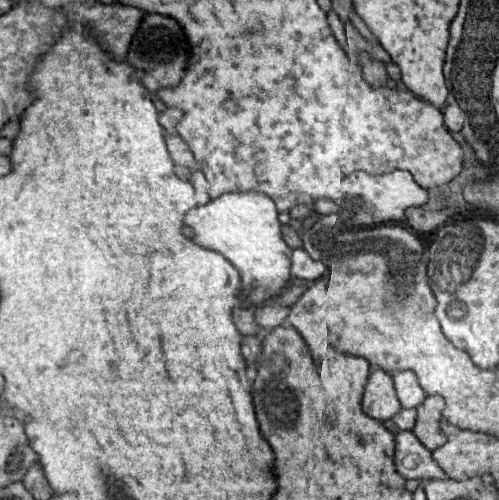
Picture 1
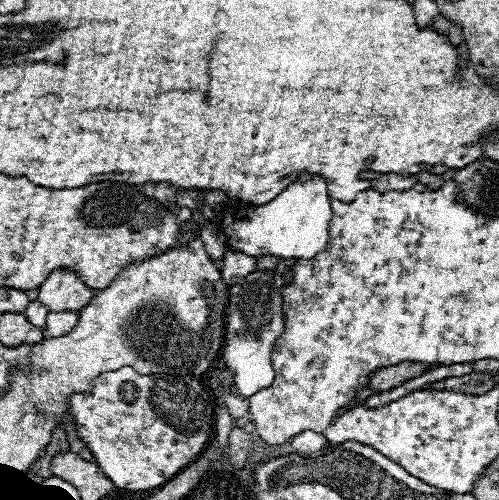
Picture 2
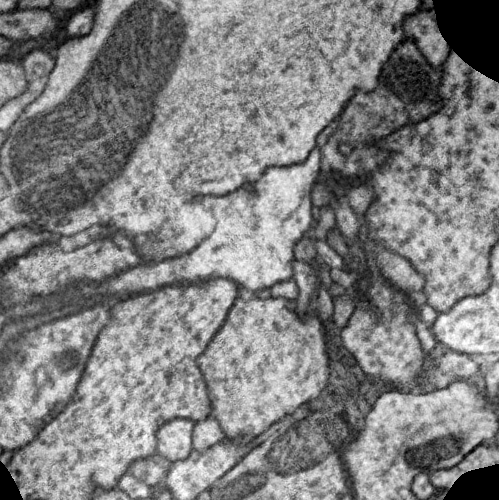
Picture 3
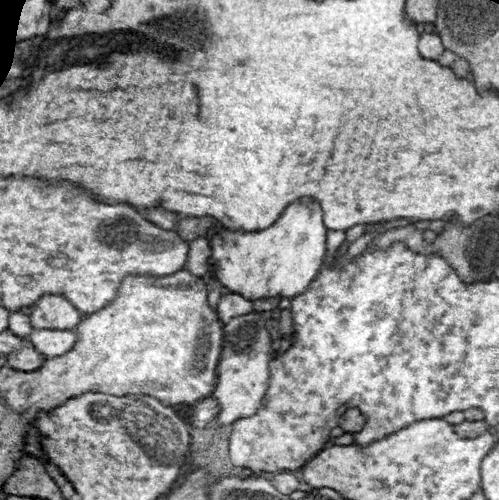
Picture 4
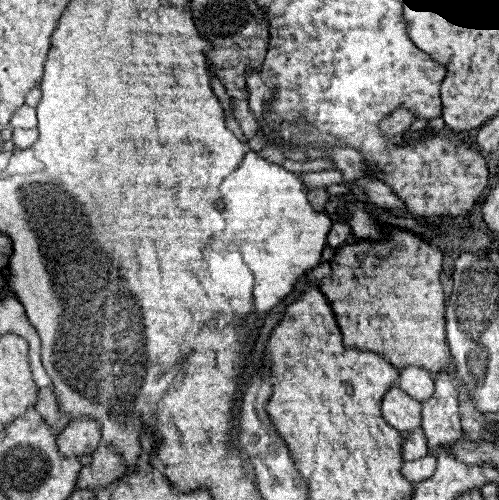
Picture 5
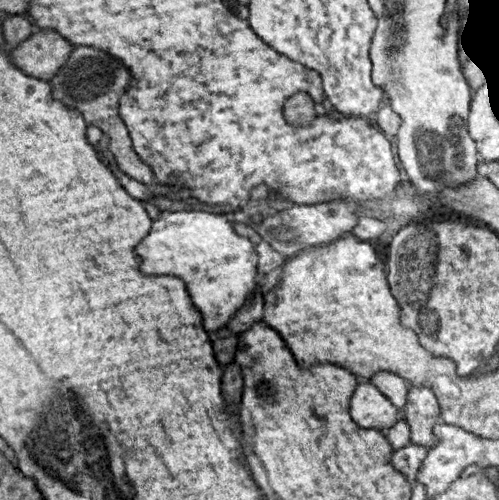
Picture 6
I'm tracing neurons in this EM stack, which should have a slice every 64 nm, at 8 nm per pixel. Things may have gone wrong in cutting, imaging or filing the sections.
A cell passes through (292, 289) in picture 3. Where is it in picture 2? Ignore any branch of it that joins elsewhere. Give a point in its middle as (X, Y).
(235, 265)

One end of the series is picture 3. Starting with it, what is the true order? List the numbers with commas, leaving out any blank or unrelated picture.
3, 5, 6, 4, 1, 2

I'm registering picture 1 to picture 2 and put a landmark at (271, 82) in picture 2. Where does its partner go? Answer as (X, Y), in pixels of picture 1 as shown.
(115, 290)

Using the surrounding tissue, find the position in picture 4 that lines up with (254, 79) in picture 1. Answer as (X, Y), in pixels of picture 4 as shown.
(422, 322)

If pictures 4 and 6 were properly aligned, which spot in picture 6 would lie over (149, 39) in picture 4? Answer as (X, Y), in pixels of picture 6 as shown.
(90, 477)

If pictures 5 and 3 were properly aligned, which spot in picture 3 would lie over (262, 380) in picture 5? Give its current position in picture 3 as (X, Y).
(122, 309)

